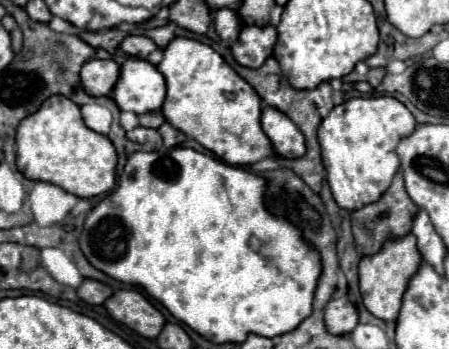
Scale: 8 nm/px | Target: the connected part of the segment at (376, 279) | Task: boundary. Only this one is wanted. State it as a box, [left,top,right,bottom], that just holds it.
[358,233,422,323]

